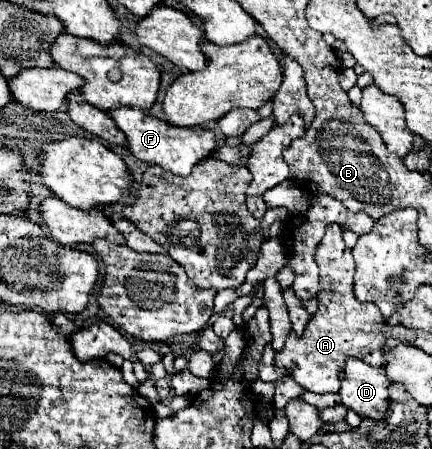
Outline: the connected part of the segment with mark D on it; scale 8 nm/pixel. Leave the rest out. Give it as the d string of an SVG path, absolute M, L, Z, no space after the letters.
M349 359L345 363L339 395L343 405L359 417L383 421L389 411L389 385L391 381L387 379L385 369L371 367L359 359Z

